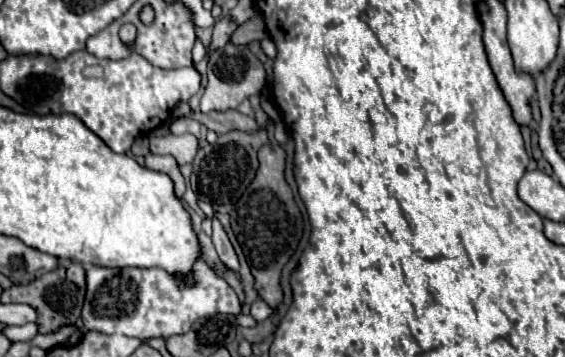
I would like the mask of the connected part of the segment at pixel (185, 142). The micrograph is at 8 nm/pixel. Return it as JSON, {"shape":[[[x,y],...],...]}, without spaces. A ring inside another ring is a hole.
{"shape":[[[185,133],[181,137],[149,137],[149,151],[155,155],[173,155],[181,167],[193,161],[197,153],[197,139],[191,133]]]}

